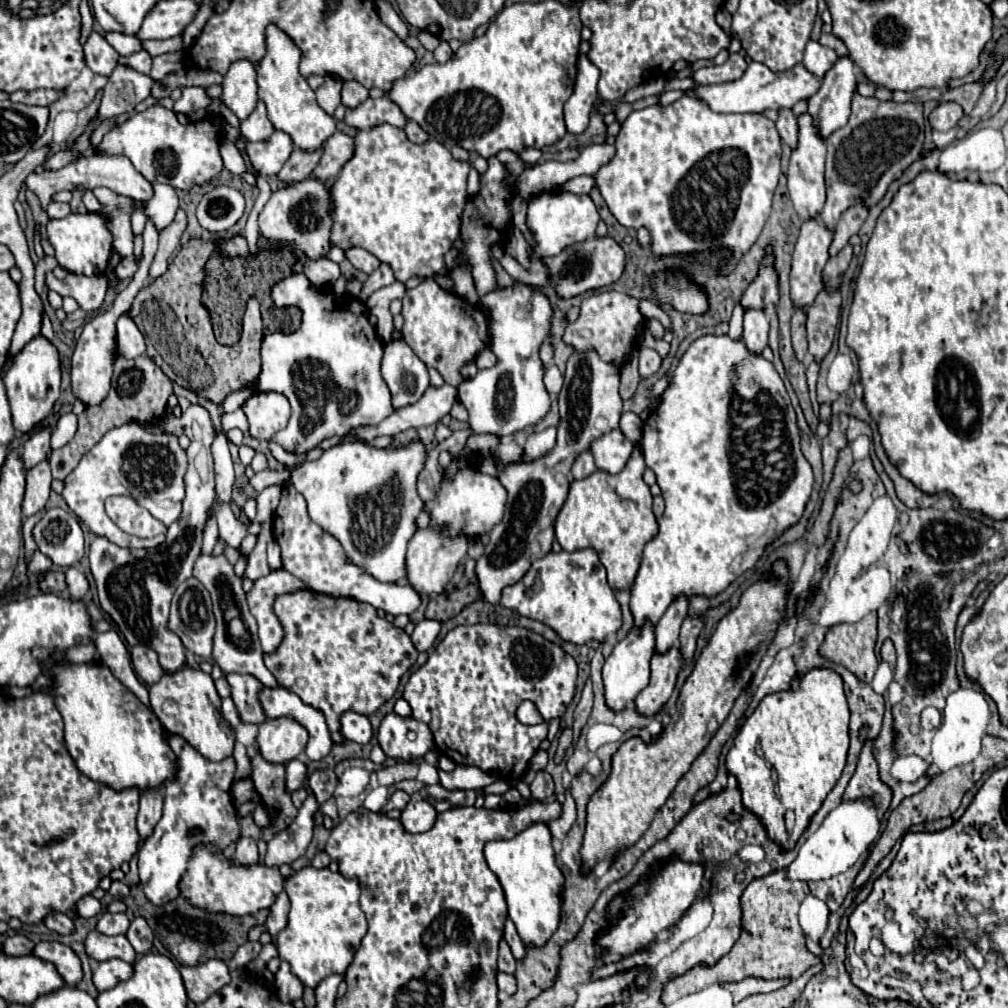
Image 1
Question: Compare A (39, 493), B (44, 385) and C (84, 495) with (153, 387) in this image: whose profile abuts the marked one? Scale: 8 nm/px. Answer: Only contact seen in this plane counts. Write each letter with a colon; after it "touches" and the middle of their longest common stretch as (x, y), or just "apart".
A: touches (49, 468)
B: apart
C: touches (101, 439)

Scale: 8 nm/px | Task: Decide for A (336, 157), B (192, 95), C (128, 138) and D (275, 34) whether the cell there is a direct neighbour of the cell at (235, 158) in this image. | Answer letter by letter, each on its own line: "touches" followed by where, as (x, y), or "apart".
A: apart
B: apart
C: touches (220, 156)
D: apart

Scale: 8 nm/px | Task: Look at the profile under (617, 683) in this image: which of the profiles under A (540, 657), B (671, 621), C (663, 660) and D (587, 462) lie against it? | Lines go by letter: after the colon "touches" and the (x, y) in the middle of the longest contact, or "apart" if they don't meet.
A: apart
B: touches (654, 638)
C: touches (649, 677)
D: apart

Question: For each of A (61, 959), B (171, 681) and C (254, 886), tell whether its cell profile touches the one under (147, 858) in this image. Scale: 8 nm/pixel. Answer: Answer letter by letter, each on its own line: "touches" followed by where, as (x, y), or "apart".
A: apart
B: touches (198, 750)
C: touches (202, 844)

